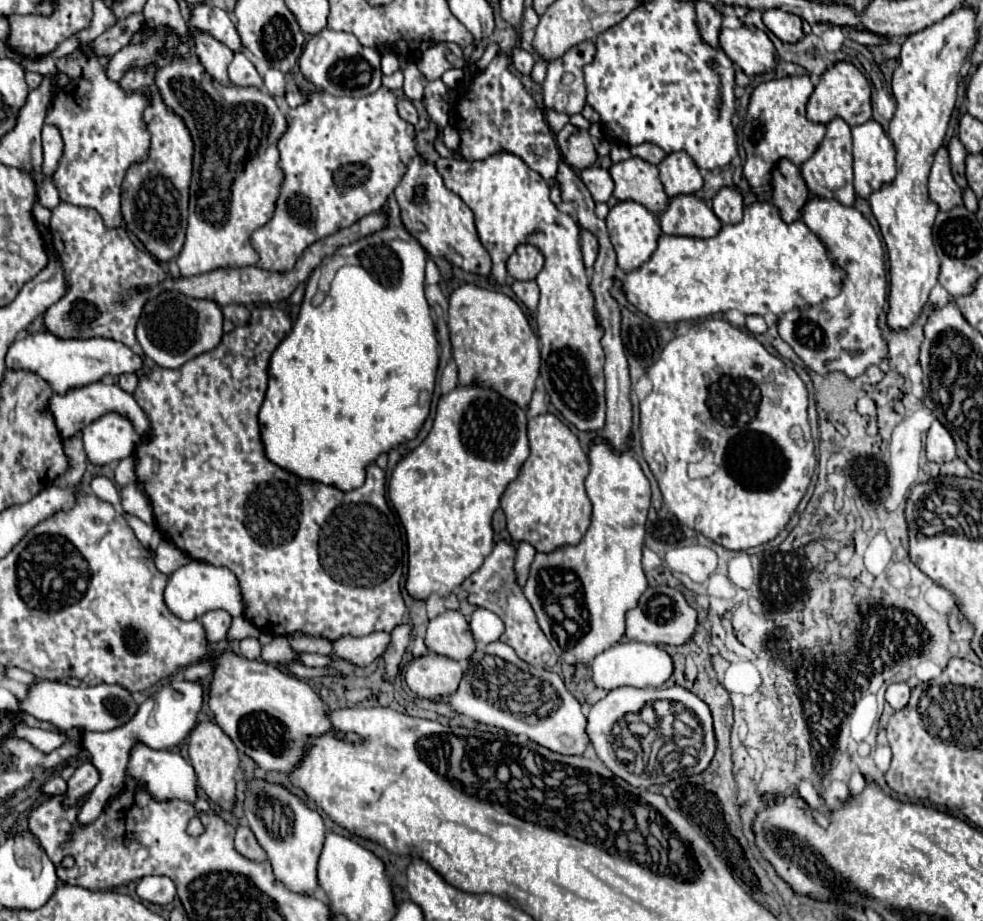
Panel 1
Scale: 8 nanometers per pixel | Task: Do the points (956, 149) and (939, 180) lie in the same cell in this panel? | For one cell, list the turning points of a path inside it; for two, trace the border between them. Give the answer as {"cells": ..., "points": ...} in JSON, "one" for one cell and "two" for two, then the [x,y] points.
{"cells":"two","points":[[945,144],[947,146],[947,150],[949,153],[950,167],[952,175],[954,176],[954,181],[956,181],[958,187],[961,187],[963,190]]}

